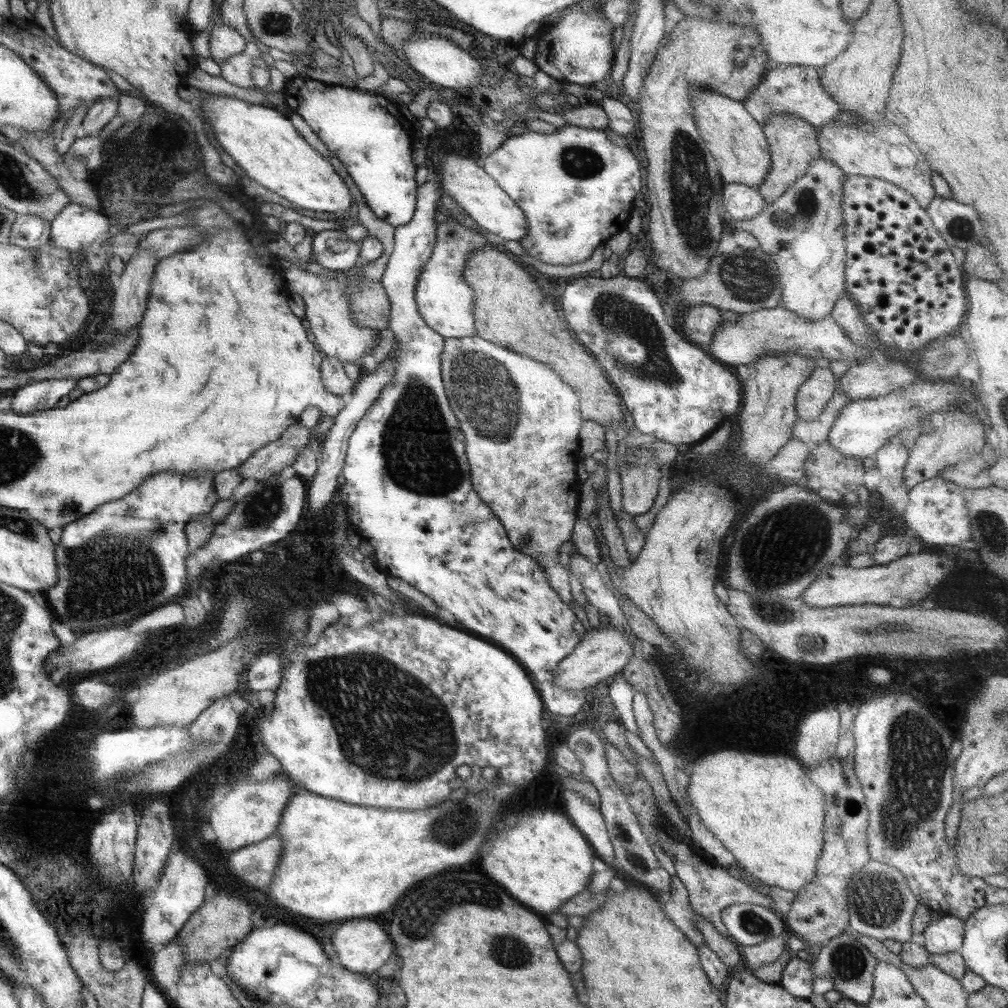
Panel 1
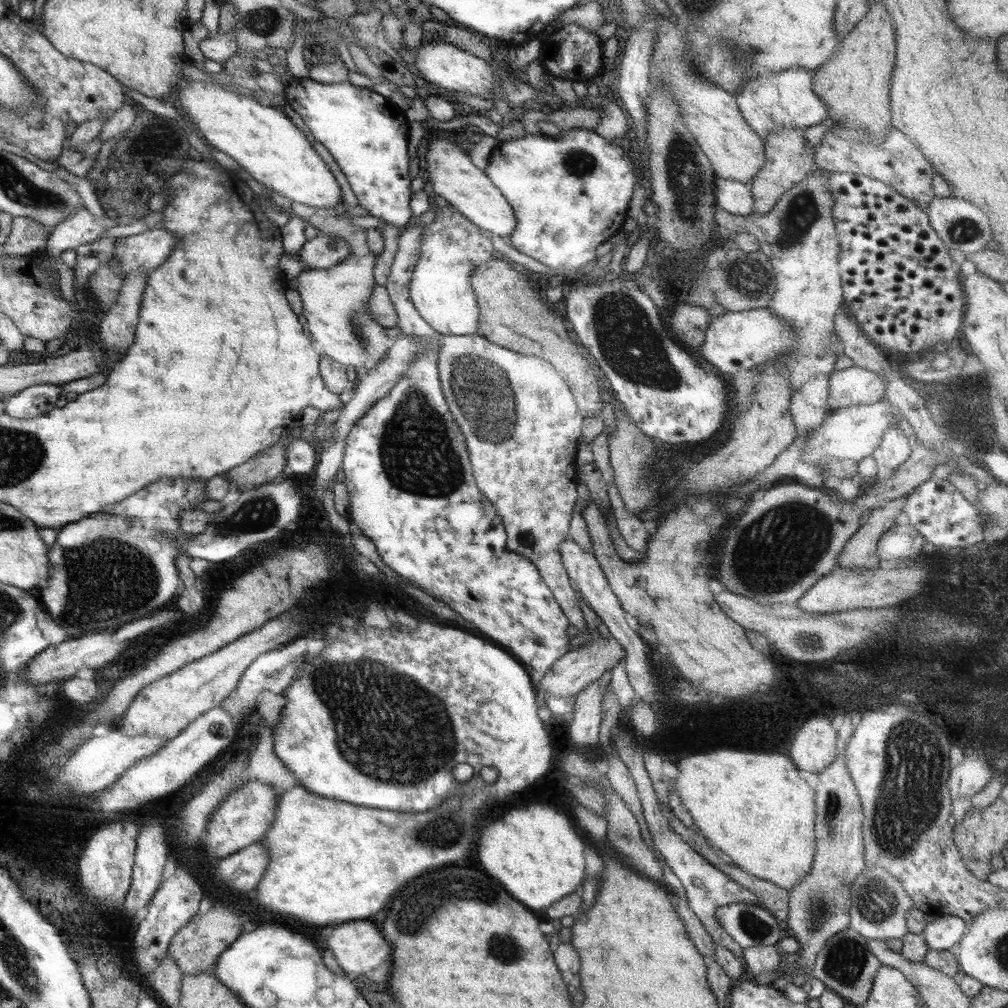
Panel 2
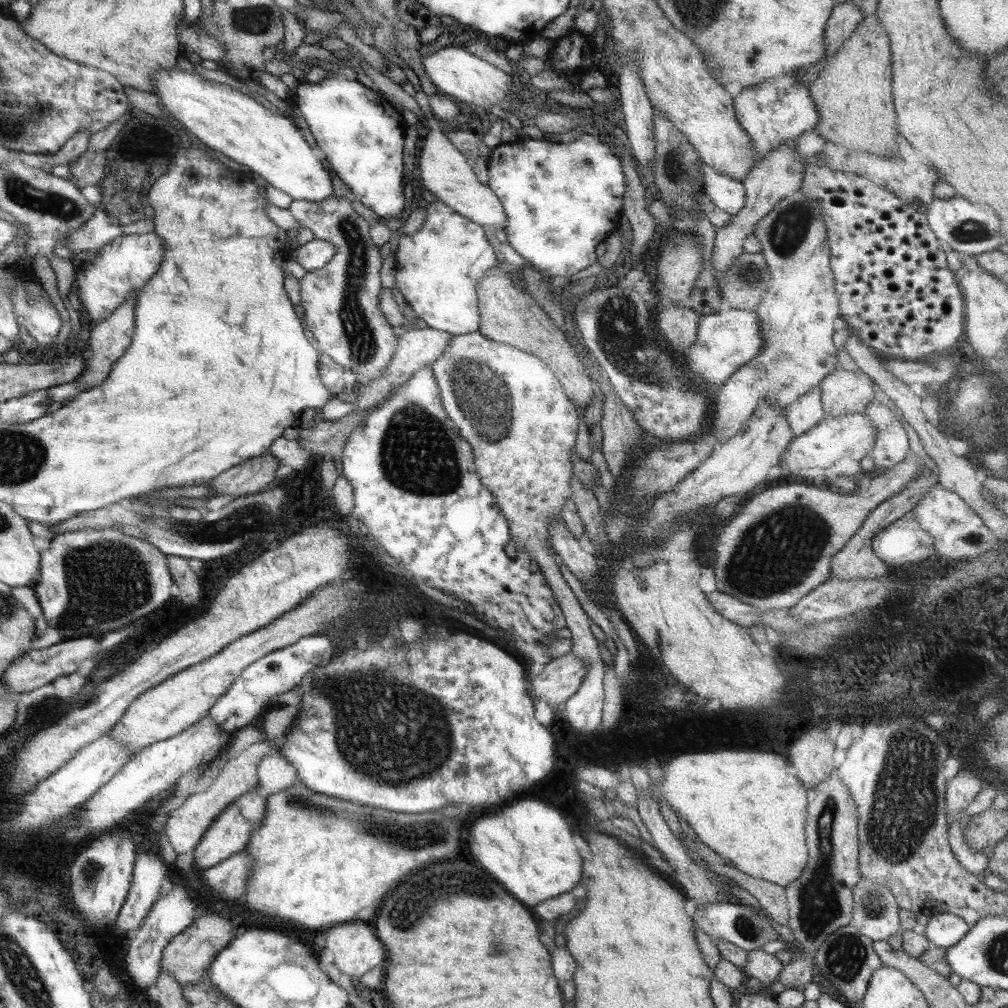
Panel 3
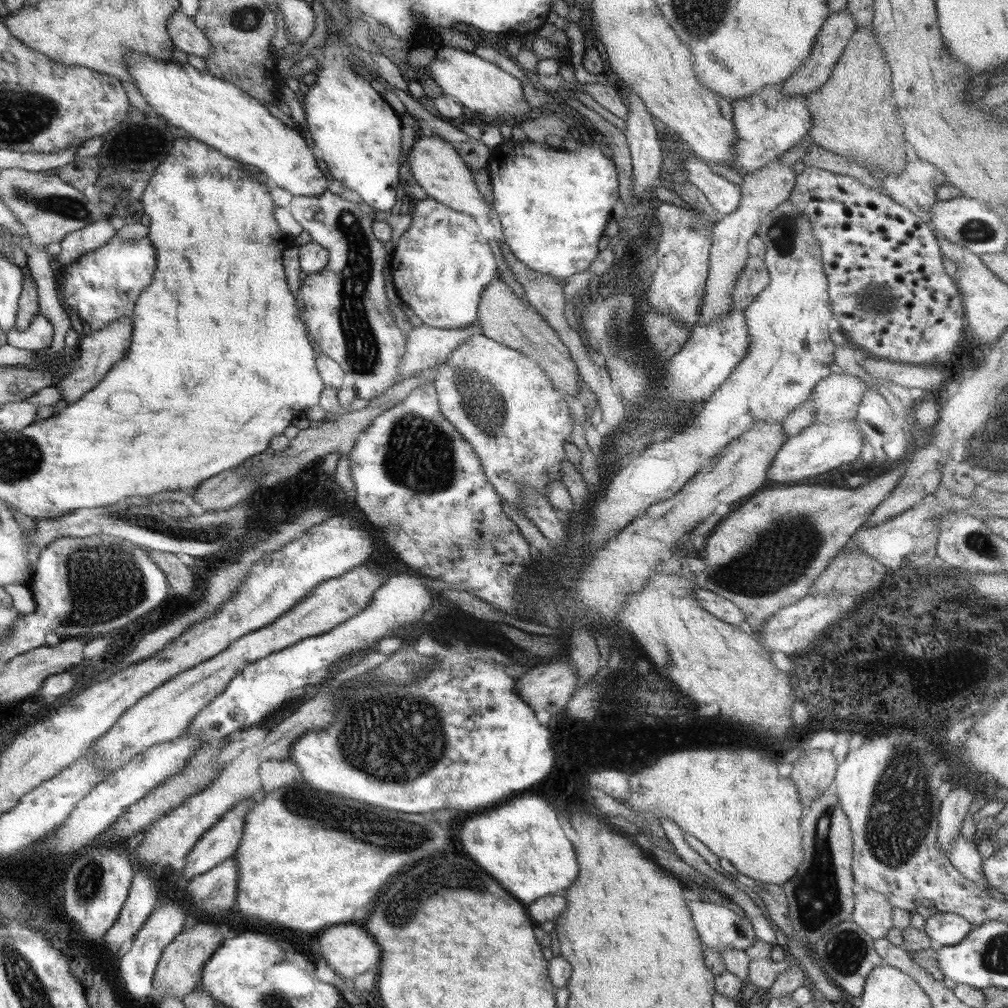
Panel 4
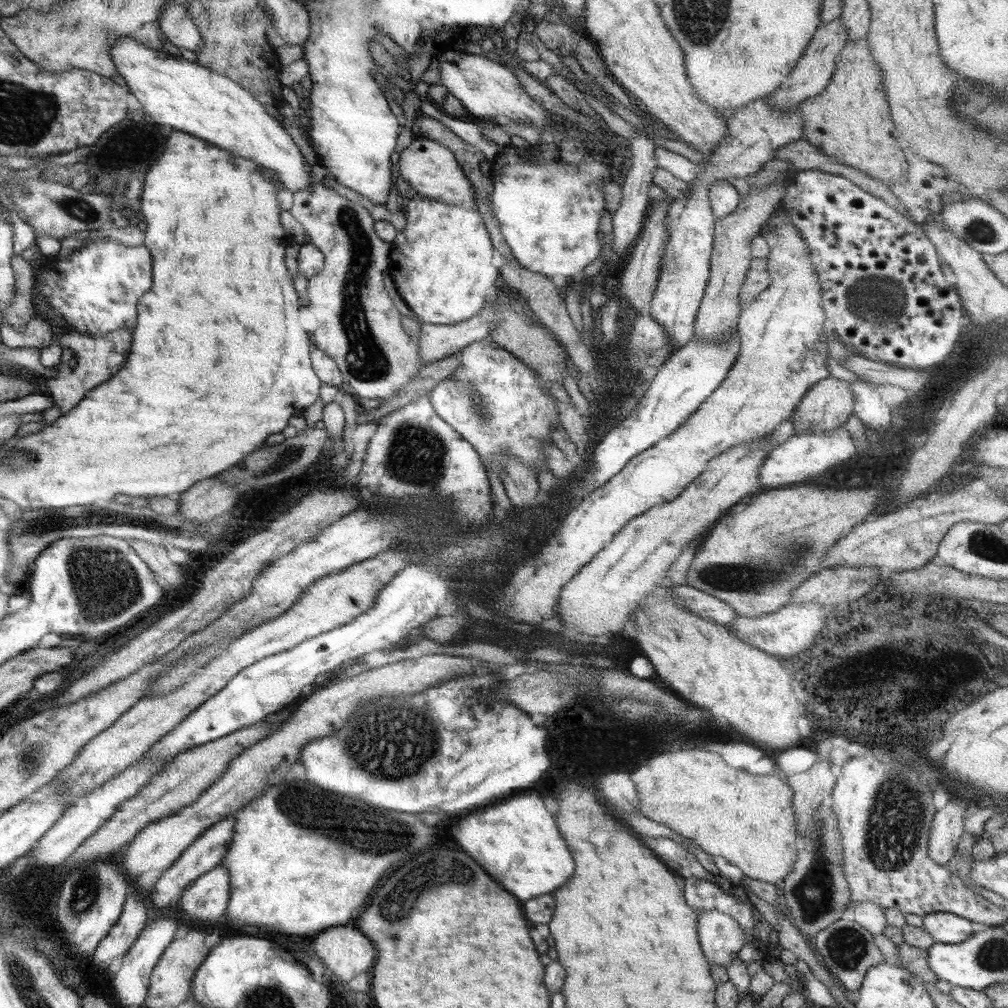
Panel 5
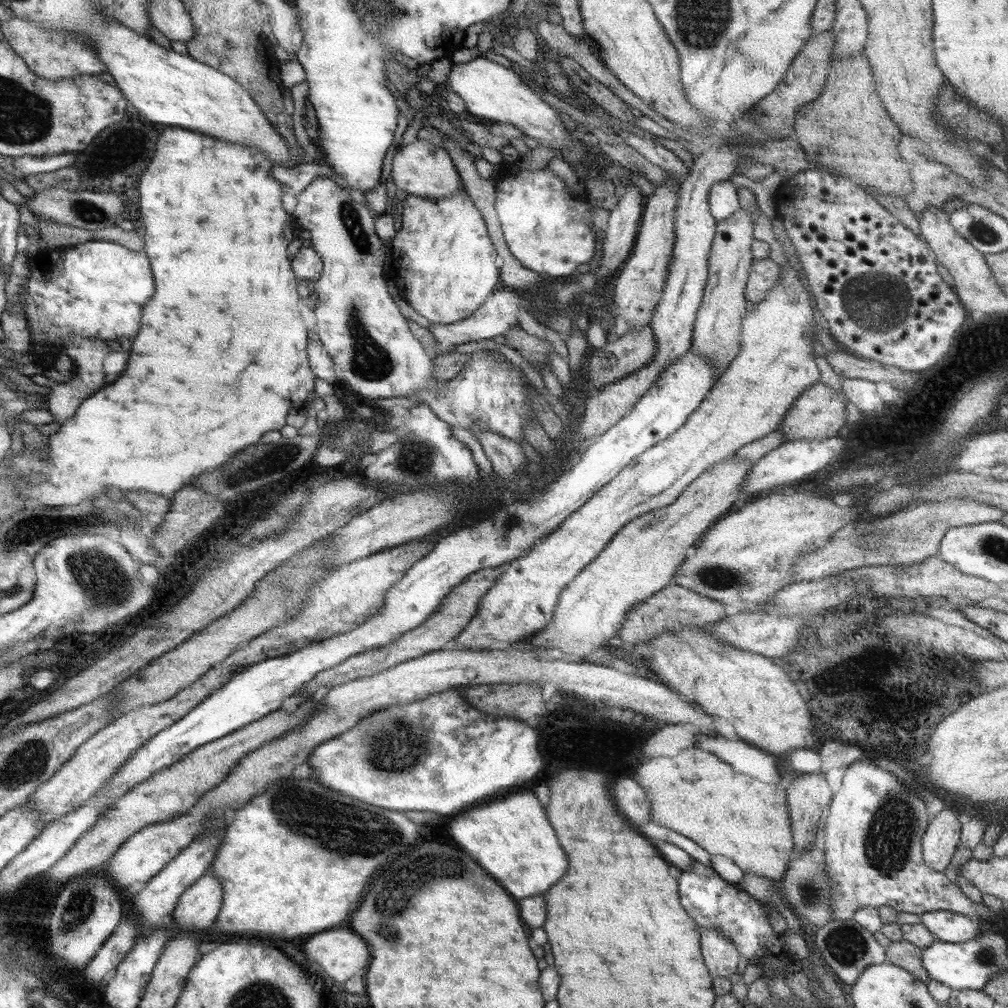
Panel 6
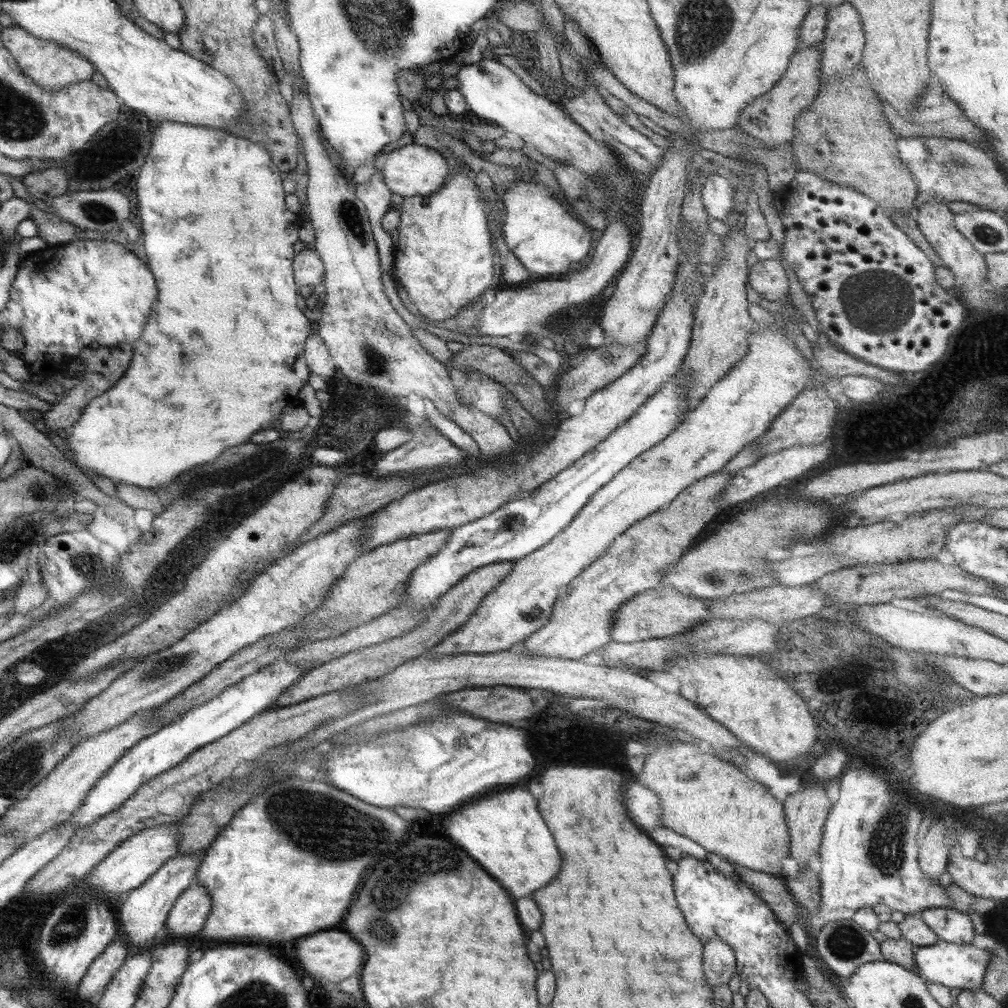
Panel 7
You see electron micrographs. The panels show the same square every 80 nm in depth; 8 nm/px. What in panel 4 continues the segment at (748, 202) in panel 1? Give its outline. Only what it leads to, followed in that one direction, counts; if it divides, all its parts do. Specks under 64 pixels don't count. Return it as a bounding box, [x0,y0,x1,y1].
[683,155,741,216]

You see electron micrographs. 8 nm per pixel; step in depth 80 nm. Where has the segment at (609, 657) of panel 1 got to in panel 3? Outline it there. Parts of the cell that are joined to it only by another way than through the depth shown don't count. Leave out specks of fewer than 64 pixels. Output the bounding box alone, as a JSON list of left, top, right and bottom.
[529,653,587,708]

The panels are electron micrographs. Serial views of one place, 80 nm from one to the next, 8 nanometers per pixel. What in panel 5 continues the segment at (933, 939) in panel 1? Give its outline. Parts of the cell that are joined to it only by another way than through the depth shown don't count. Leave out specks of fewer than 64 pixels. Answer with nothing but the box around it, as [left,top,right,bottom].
[923,912,990,944]

